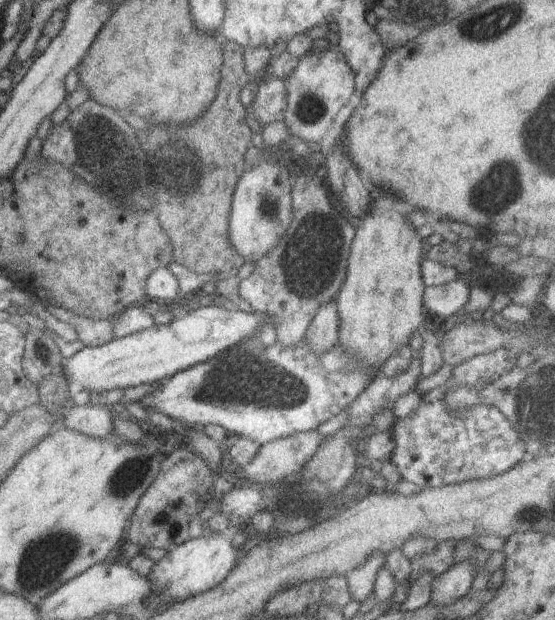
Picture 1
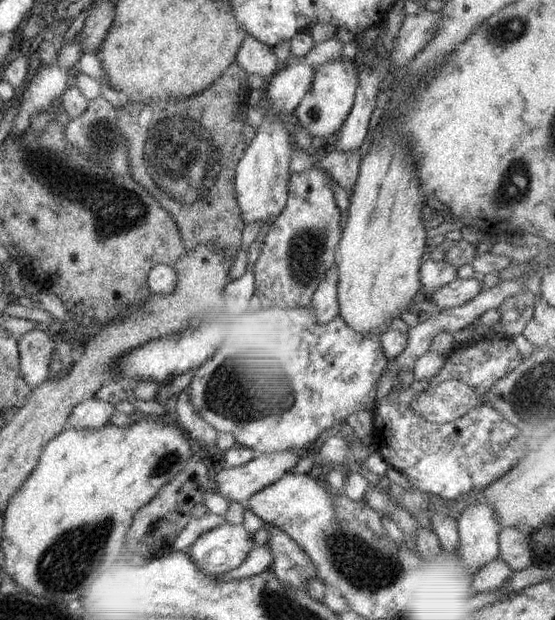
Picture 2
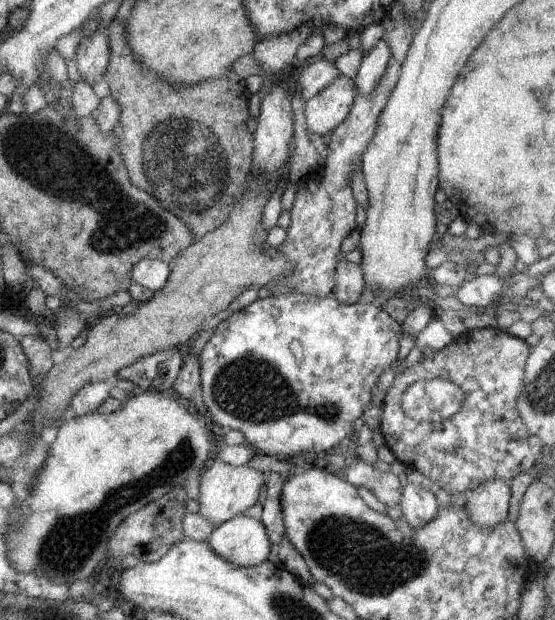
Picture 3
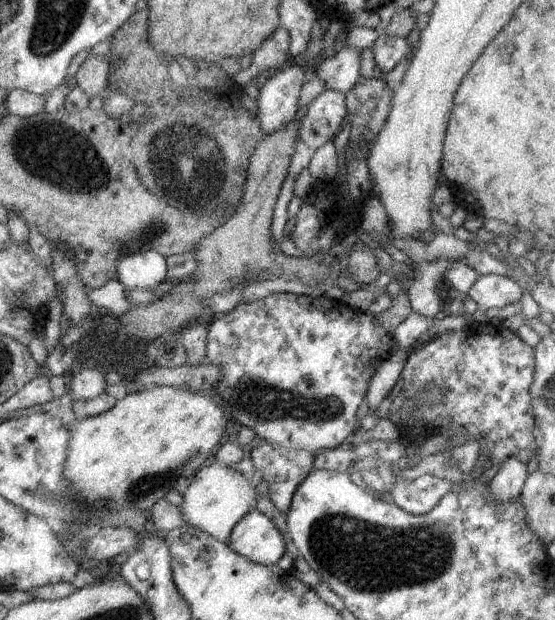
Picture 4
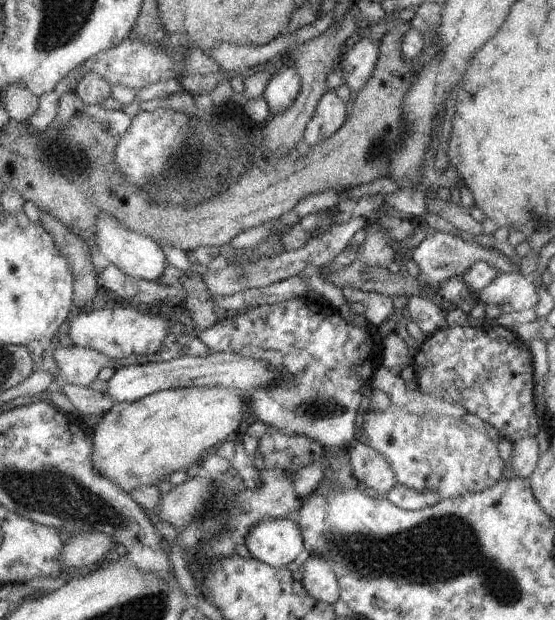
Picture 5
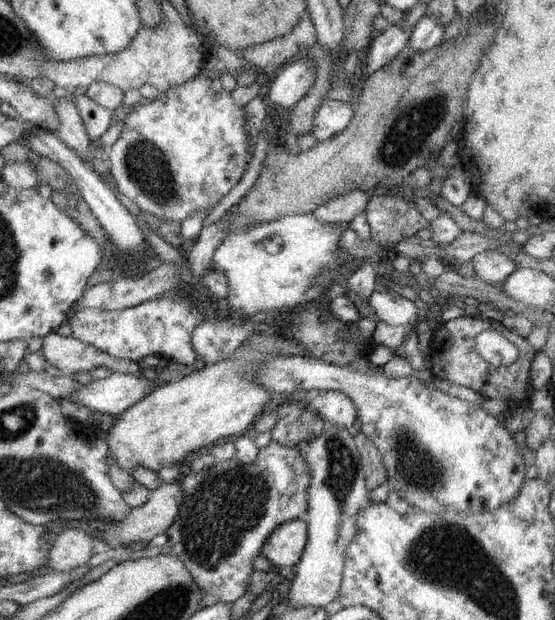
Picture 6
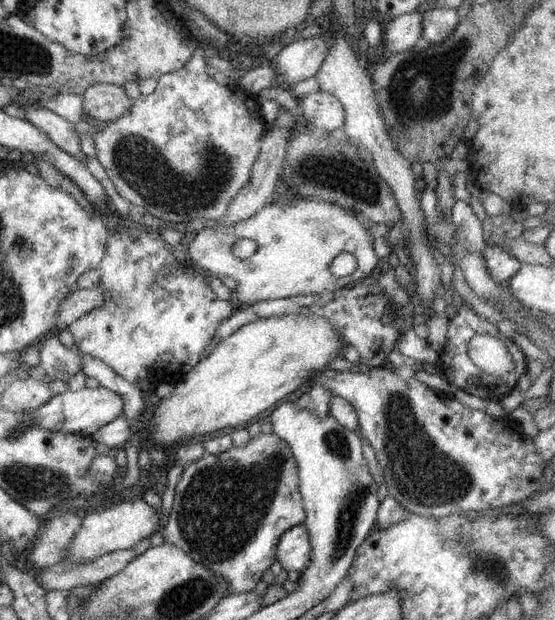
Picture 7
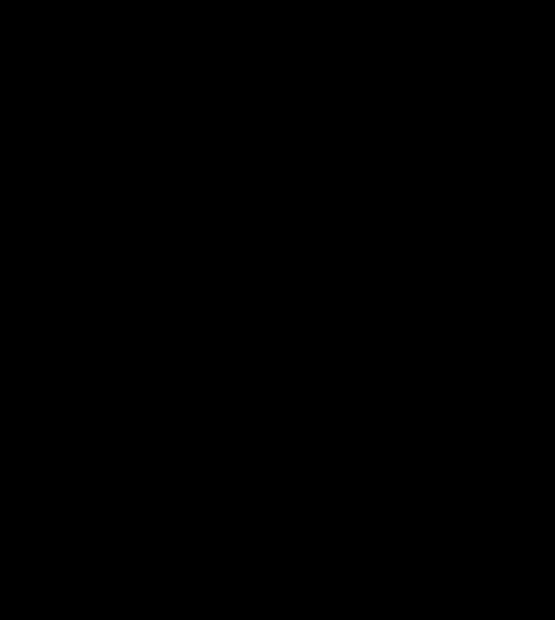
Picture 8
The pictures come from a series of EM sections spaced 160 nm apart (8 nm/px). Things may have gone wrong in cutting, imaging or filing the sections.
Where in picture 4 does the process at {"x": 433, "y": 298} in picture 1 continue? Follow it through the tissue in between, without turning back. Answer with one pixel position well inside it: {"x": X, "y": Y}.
{"x": 496, "y": 291}

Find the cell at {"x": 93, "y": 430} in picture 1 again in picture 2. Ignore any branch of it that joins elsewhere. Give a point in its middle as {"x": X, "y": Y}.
{"x": 94, "y": 413}

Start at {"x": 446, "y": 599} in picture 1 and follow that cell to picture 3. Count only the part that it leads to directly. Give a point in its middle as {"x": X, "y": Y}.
{"x": 488, "y": 505}

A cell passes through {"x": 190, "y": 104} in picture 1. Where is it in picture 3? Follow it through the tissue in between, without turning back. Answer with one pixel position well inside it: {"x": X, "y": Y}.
{"x": 188, "y": 24}

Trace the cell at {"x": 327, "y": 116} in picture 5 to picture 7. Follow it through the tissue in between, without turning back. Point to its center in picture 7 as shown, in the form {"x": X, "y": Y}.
{"x": 322, "y": 112}

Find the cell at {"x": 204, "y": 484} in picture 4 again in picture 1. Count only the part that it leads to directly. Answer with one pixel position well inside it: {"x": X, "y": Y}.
{"x": 277, "y": 460}

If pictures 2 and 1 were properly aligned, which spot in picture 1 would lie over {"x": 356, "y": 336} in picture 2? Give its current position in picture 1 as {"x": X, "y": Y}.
{"x": 367, "y": 337}

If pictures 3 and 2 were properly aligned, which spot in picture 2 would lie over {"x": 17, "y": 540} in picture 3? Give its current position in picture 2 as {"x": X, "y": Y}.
{"x": 28, "y": 549}

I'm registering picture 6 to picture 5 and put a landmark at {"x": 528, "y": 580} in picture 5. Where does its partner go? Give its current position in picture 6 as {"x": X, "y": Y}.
{"x": 522, "y": 595}

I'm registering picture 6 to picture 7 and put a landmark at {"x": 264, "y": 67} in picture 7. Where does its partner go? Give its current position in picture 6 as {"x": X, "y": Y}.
{"x": 272, "y": 73}

